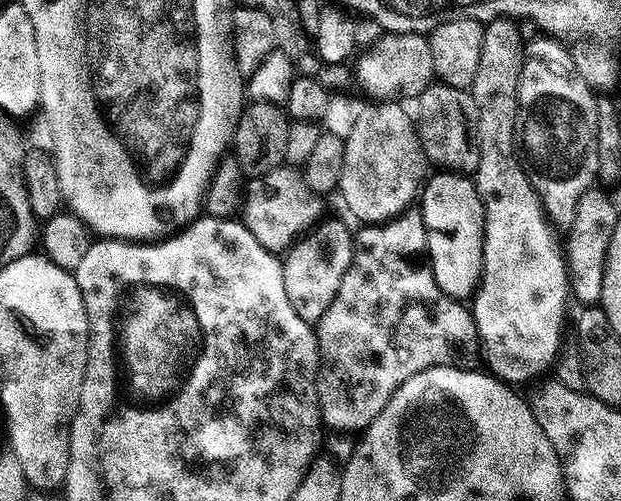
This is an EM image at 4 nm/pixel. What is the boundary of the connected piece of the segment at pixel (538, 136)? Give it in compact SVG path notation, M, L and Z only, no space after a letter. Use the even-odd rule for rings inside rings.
M535 37L526 43L525 61L518 81L516 94L516 141L518 158L530 185L538 193L544 212L557 228L567 229L574 221L574 208L578 197L586 193L596 182L598 169L598 113L596 112L597 92L574 69L568 50L551 37Z

